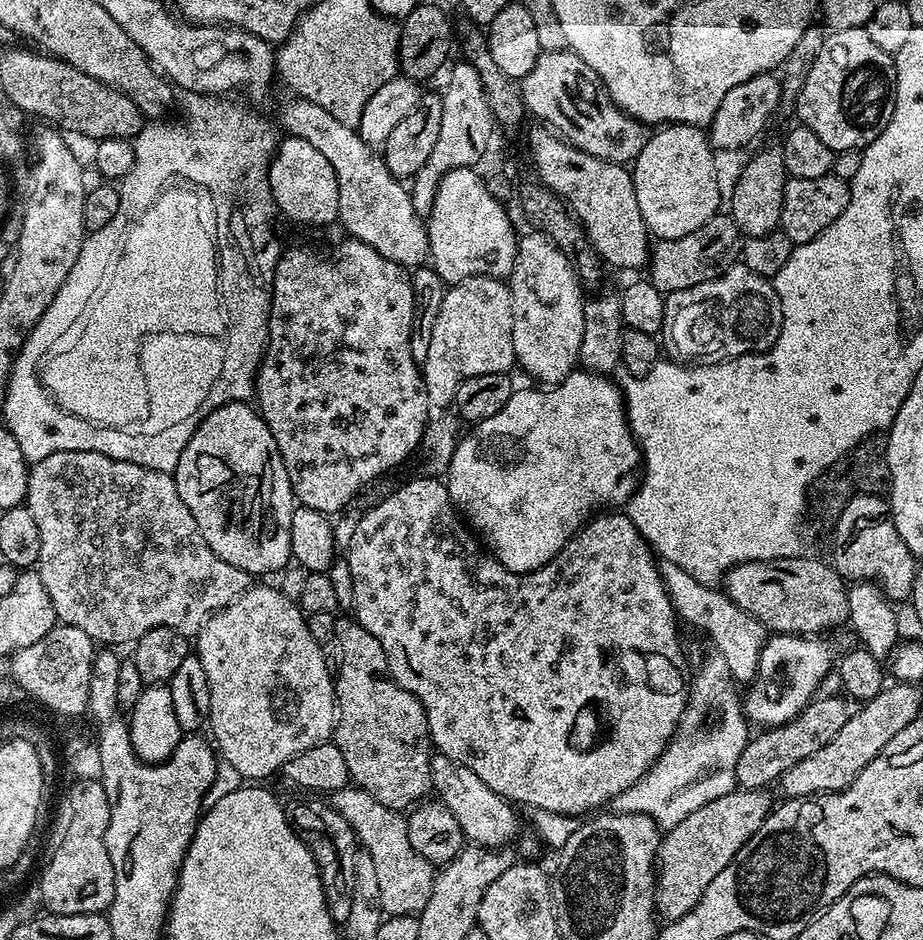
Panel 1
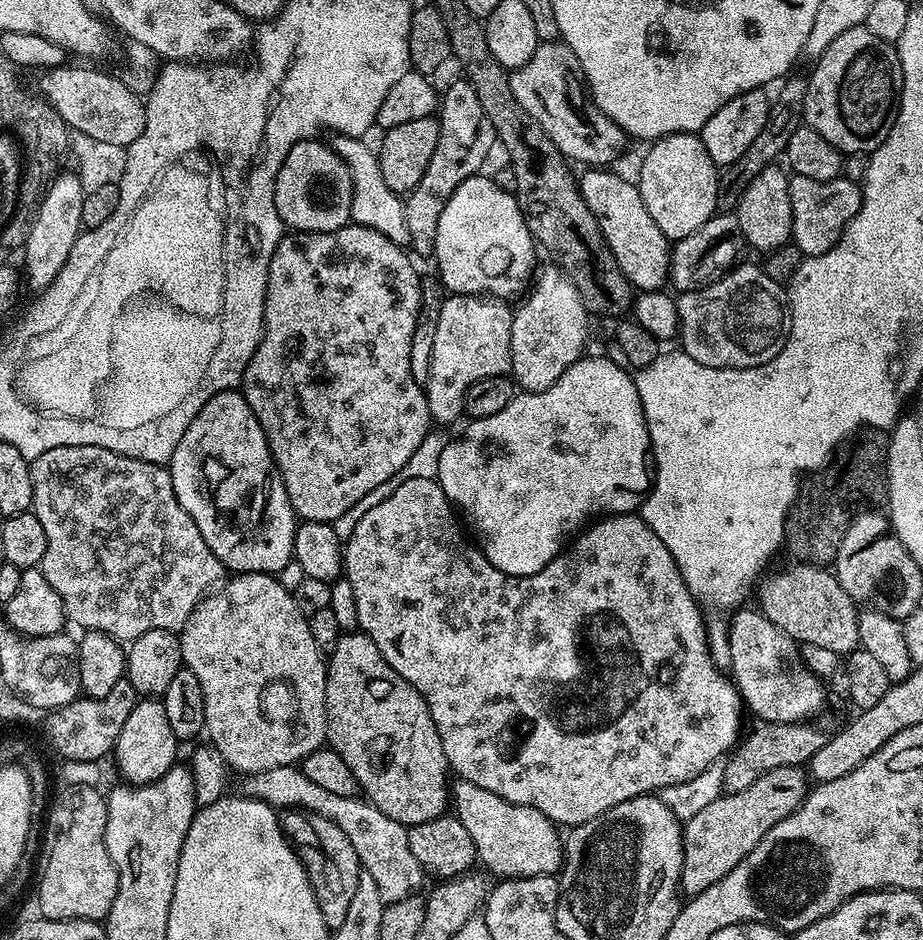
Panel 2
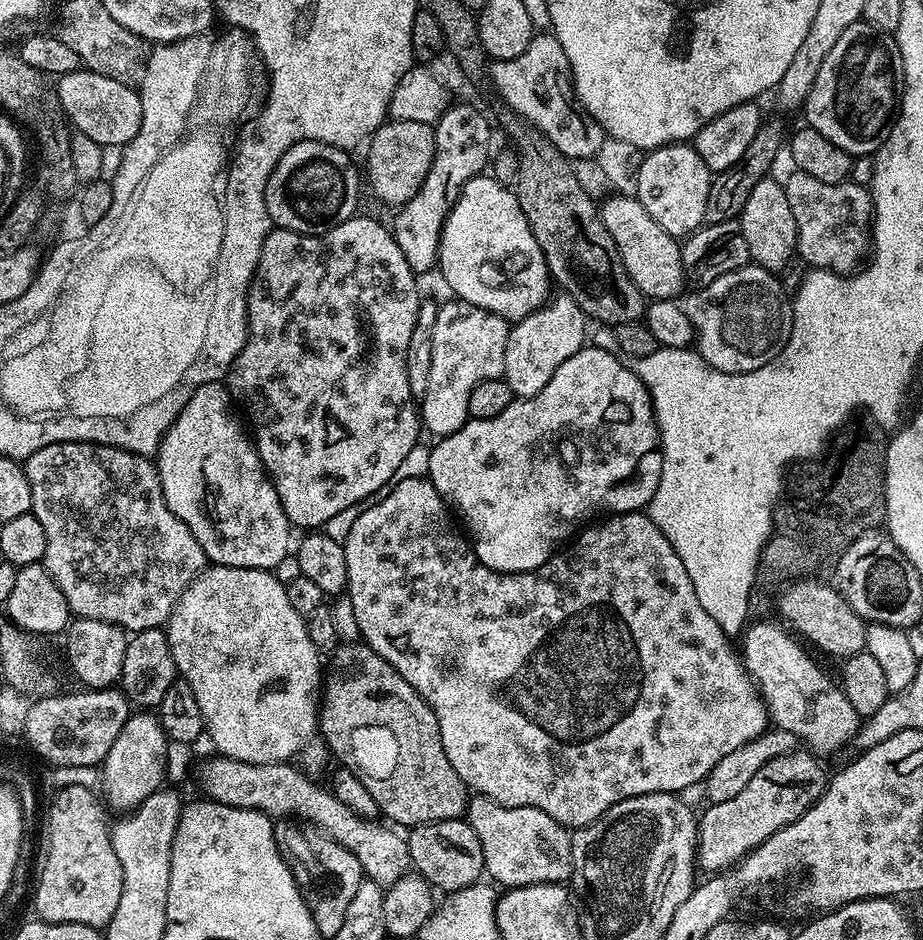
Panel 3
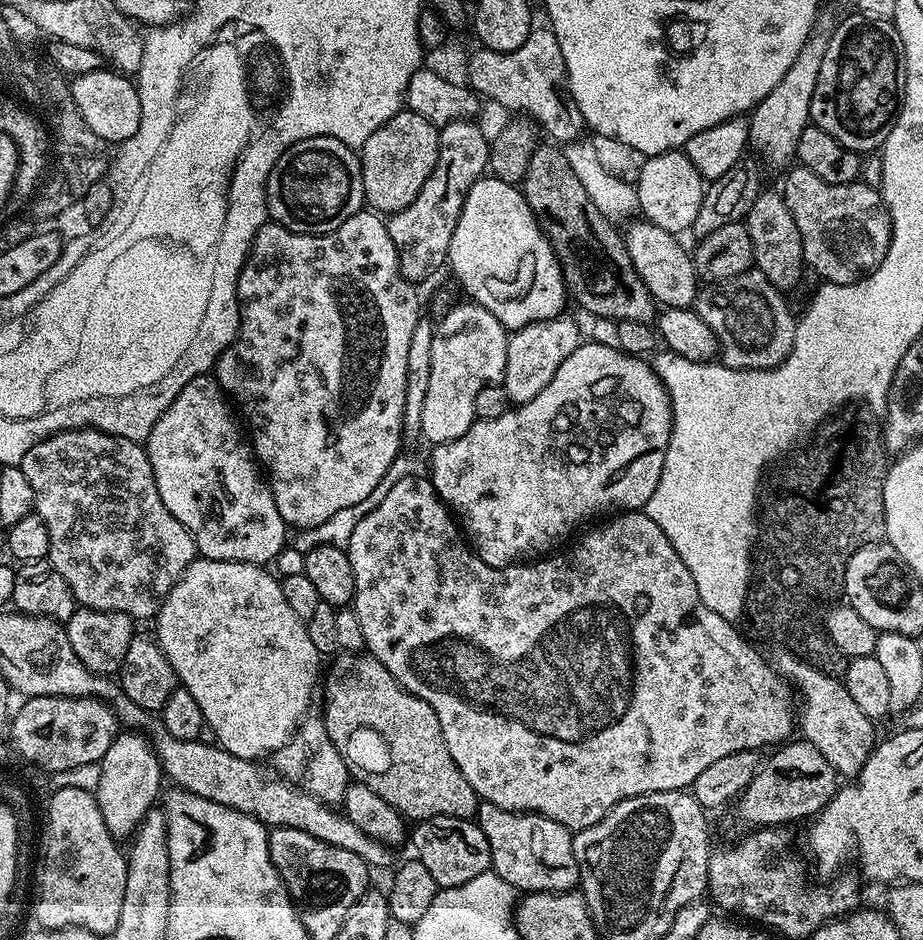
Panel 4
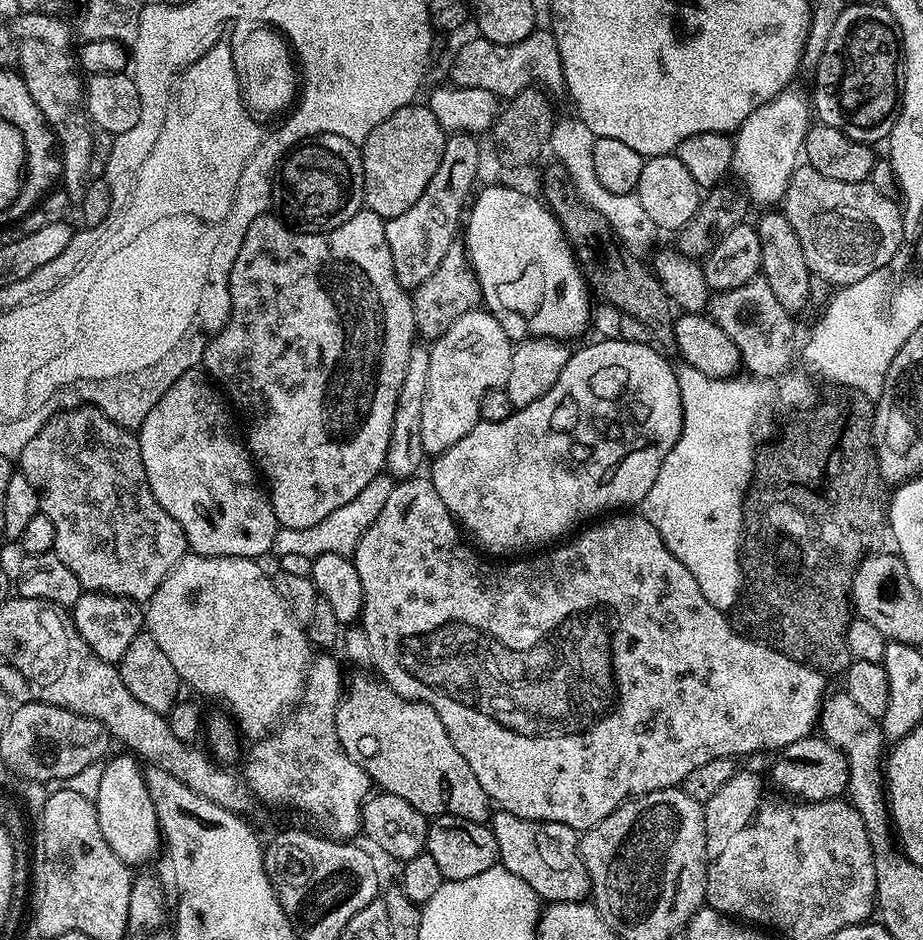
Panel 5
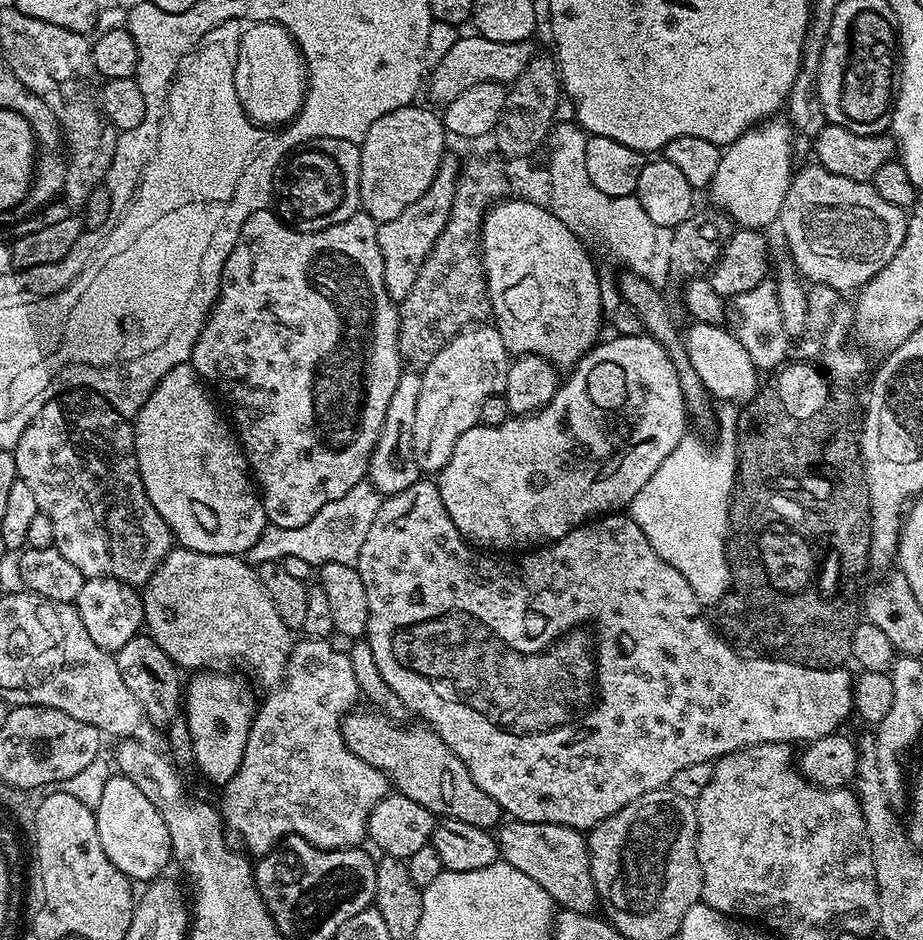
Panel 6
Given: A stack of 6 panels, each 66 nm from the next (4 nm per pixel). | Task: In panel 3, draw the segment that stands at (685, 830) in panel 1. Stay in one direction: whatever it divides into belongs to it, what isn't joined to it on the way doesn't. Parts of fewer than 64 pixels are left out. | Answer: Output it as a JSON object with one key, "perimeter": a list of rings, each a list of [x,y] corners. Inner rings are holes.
{"perimeter":[[[797,750],[766,762],[746,787],[727,802],[709,803],[708,809],[698,816],[696,825],[696,863],[705,873],[715,874],[725,871],[753,852],[770,834],[790,826],[824,793],[829,777],[824,776],[824,768],[811,751]]]}

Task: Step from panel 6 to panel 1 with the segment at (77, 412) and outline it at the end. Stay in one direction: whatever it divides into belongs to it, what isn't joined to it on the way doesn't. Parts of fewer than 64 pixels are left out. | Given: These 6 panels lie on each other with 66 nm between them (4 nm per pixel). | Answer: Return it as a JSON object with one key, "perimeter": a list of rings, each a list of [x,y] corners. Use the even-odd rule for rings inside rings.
{"perimeter":[[[66,450],[55,452],[46,458],[35,461],[28,469],[28,499],[26,506],[30,514],[34,514],[34,522],[38,522],[38,534],[42,534],[42,550],[40,551],[40,563],[38,571],[42,578],[42,586],[46,586],[46,594],[50,594],[50,602],[54,602],[56,619],[60,624],[69,624],[82,634],[86,634],[97,645],[116,646],[112,644],[135,645],[146,630],[155,628],[172,628],[178,634],[189,638],[204,624],[205,620],[214,612],[219,612],[227,604],[232,604],[246,589],[250,587],[250,577],[247,572],[238,570],[238,566],[230,566],[230,562],[222,562],[214,550],[202,538],[198,530],[198,522],[194,522],[194,514],[182,502],[178,494],[175,475],[150,470],[146,466],[138,466],[134,462],[122,462],[118,458],[110,458],[106,454],[87,452],[86,450]]]}

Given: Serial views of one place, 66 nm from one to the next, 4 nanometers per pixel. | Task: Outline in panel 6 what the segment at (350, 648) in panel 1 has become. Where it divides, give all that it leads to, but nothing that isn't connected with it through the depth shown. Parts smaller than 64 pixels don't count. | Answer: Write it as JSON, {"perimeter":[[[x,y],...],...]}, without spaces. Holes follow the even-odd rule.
{"perimeter":[[[353,710],[344,718],[343,730],[346,746],[362,762],[370,762],[388,778],[389,785],[399,795],[414,798],[418,806],[426,806],[433,816],[458,822],[470,822],[470,826],[495,829],[501,823],[502,813],[498,802],[470,778],[470,770],[442,742],[442,738],[423,723],[397,722],[383,712]]]}

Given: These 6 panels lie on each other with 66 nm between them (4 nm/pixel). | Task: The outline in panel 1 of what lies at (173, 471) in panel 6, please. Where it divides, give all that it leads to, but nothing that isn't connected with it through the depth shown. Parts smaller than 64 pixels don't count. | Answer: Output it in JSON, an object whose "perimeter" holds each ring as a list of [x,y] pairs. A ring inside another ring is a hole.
{"perimeter":[[[232,400],[211,409],[186,442],[174,475],[182,502],[186,502],[190,514],[194,514],[194,522],[198,522],[198,530],[210,550],[214,550],[222,562],[238,566],[238,570],[252,578],[263,572],[276,574],[289,566],[292,560],[290,518],[294,507],[290,474],[286,474],[286,462],[282,462],[282,454],[278,454],[278,442],[274,442],[270,426],[266,426],[251,403]]]}

